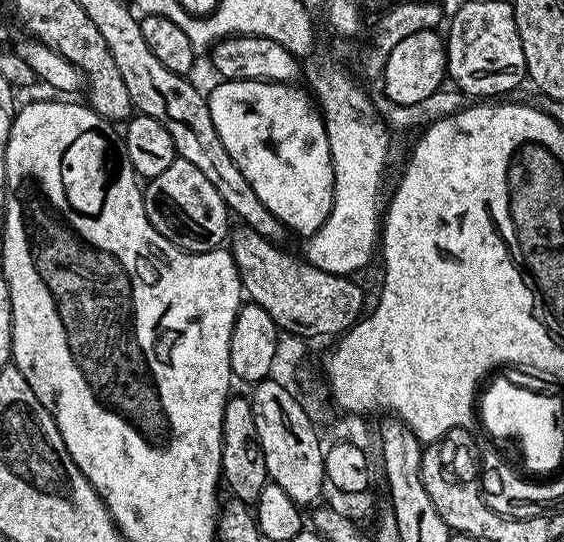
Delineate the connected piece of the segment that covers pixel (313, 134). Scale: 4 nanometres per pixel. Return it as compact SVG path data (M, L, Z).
M223 79L218 83L220 85L207 97L207 106L213 127L217 127L221 143L225 143L225 151L233 155L233 163L241 167L241 175L249 179L253 191L257 191L257 199L261 199L261 203L265 203L265 207L277 215L284 227L288 230L296 229L302 235L314 233L331 214L333 203L333 163L329 139L323 114L316 102L306 92L303 94L301 90L295 89L299 87L281 81Z

